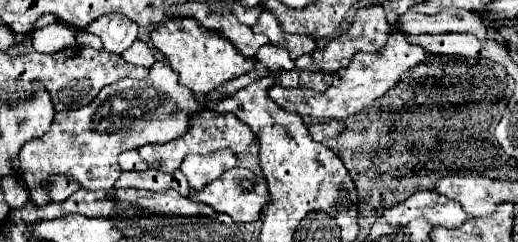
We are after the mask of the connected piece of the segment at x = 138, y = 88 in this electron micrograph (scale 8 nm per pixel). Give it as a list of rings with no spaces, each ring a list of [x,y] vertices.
[[[156,61],[150,67],[150,73],[146,79],[122,79],[118,83],[106,85],[98,97],[80,109],[74,111],[62,111],[54,115],[52,127],[42,139],[30,139],[24,143],[20,155],[18,155],[18,175],[26,181],[28,191],[30,191],[30,201],[36,207],[48,205],[50,203],[50,189],[44,185],[48,177],[52,175],[66,175],[74,179],[80,187],[84,189],[110,189],[114,187],[114,181],[120,175],[120,165],[118,165],[118,155],[126,149],[138,149],[148,143],[166,143],[176,137],[180,137],[186,129],[188,123],[184,123],[186,115],[184,111],[188,109],[202,109],[204,103],[194,101],[192,91],[182,87],[178,83],[178,75],[162,61]]]

